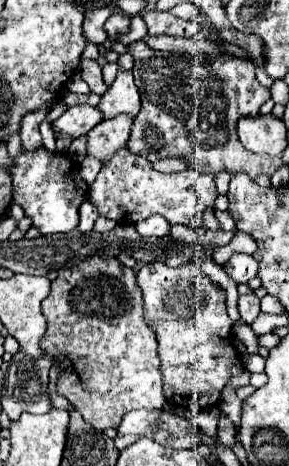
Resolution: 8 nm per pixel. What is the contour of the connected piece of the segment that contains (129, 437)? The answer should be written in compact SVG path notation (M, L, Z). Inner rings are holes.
M133 410L127 412L117 428L117 450L127 448L139 438L151 438L167 448L195 448L201 438L193 430L193 422L169 410Z

